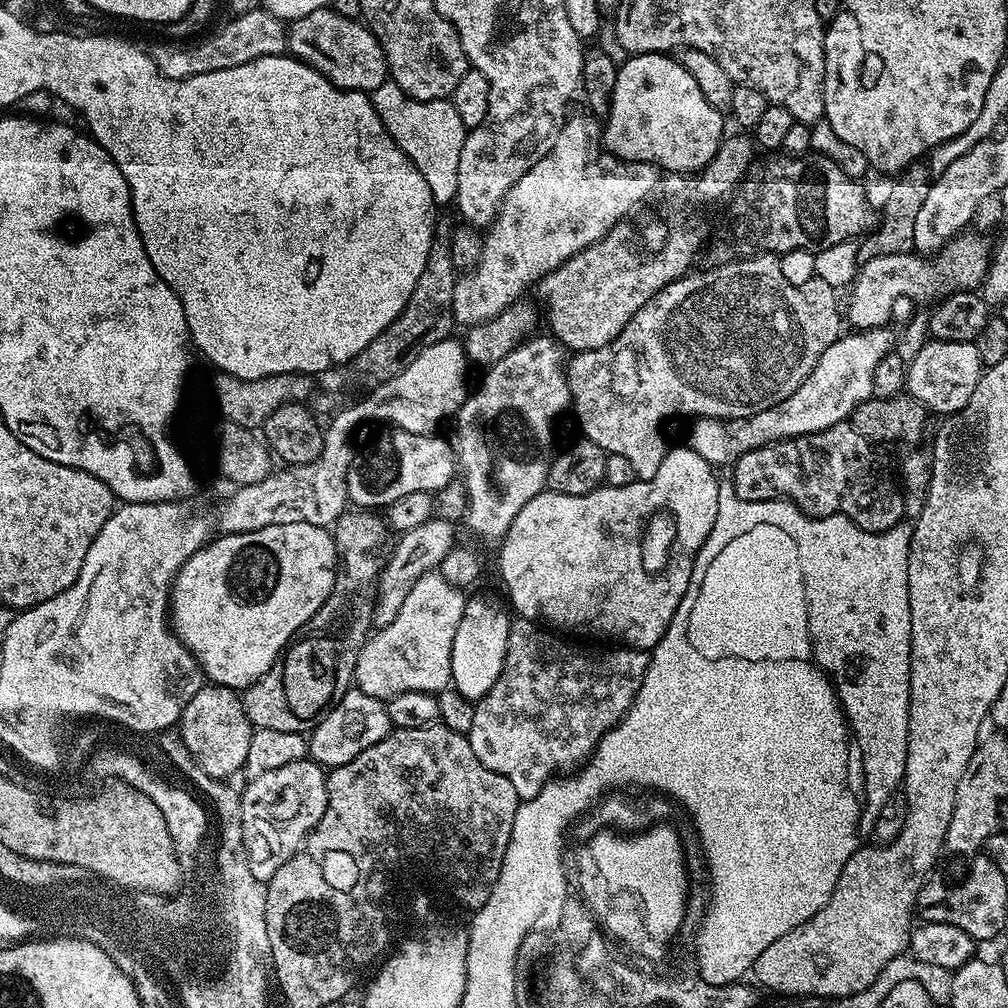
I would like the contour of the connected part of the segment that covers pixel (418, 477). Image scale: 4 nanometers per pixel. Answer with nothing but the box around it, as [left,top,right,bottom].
[346,427,457,510]

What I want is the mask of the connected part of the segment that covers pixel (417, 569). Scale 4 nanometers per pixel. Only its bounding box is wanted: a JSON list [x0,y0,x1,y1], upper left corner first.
[374,518,457,629]

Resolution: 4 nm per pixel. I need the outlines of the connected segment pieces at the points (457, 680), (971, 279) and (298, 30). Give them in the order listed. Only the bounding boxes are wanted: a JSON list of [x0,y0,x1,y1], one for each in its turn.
[[451,592,512,702],[847,230,990,330],[287,7,390,93]]

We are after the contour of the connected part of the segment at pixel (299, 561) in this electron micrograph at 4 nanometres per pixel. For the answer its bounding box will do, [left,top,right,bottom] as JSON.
[170,522,337,690]

